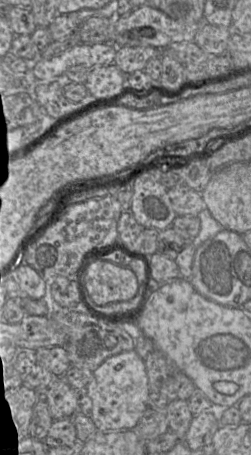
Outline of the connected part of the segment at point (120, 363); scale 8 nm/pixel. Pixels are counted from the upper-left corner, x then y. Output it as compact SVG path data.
M134 350L107 358L92 371L85 391L92 403L89 415L98 431L134 430L148 408L150 389L144 361Z

